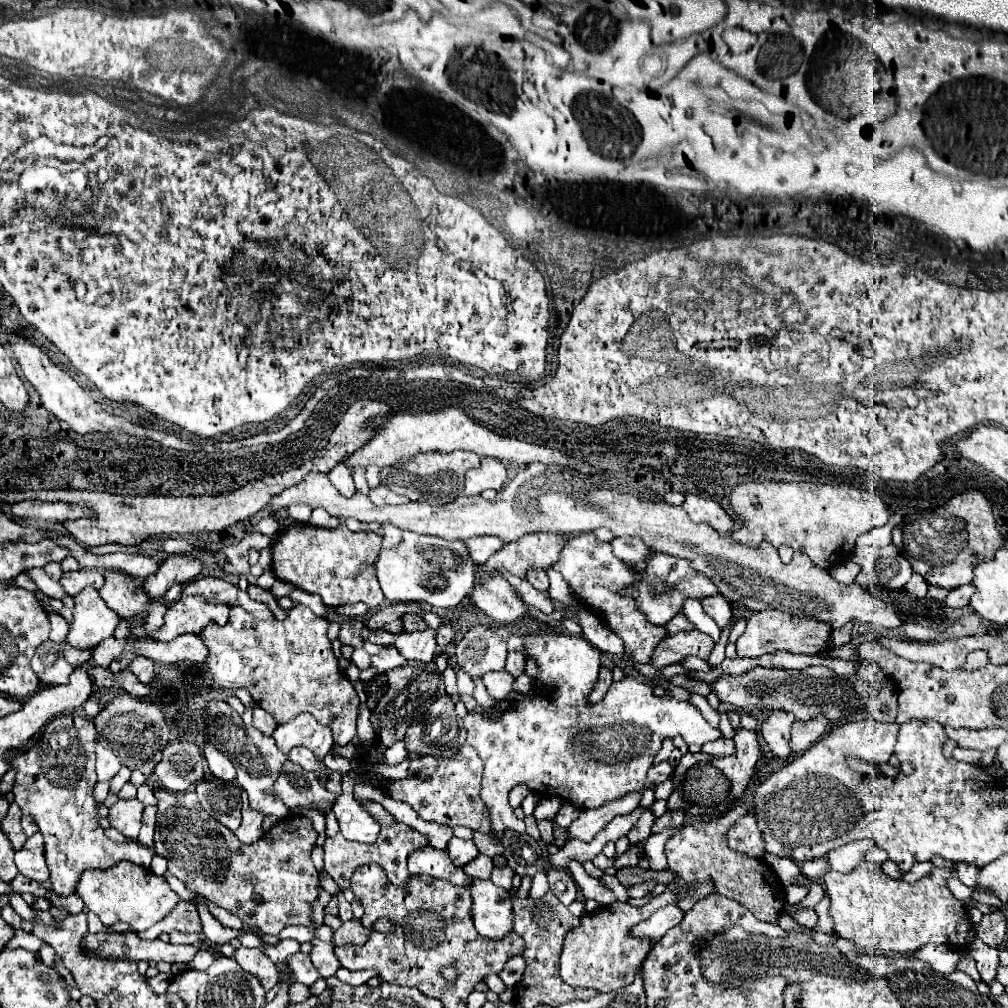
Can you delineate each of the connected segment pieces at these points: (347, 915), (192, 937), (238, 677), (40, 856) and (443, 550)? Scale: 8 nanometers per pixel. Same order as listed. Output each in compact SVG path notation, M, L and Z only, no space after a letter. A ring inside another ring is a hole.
M338 892L338 915L342 922L346 922L353 919L353 912L351 903L348 902L342 892Z
M170 932L170 944L194 944L200 942L200 934L180 934L180 932Z
M238 600L228 602L228 608L230 608L230 616L226 626L208 624L198 634L208 648L208 658L204 662L204 668L210 672L214 682L224 690L246 688L254 698L254 702L264 710L268 710L278 724L288 722L300 712L310 712L320 724L330 726L336 746L346 746L348 742L352 742L352 738L356 736L356 716L358 716L360 700L356 698L356 690L352 682L338 668L338 658L334 656L330 638L326 636L328 620L316 616L306 606L296 606L294 610L288 612L288 616L282 622L276 618L260 620L252 616L242 608Z
M40 832L30 836L22 850L14 854L14 864L30 880L44 882L48 880L48 866L44 862L44 840L40 838Z
M404 534L396 548L382 550L374 562L374 572L390 602L426 602L432 608L454 608L472 590L476 564L468 558L462 540L444 540L430 534Z

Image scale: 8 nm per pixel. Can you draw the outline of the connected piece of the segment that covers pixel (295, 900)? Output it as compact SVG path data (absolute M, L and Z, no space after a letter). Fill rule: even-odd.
M156 790L158 816L156 816L156 844L154 852L168 860L168 870L180 878L188 888L200 892L216 906L236 914L244 924L256 926L266 934L278 934L292 924L310 926L310 904L318 898L318 872L310 860L310 852L316 844L316 830L306 816L290 816L278 820L260 840L242 844L226 826L216 822L202 810L196 792L168 792Z

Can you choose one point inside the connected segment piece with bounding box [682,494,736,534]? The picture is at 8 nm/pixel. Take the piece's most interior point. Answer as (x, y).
(699, 509)

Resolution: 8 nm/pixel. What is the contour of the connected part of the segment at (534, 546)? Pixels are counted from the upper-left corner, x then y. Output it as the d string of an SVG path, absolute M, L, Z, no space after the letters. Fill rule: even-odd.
M536 532L526 534L514 542L508 542L498 550L486 564L479 566L480 576L496 574L498 568L508 570L518 578L526 578L530 568L550 568L558 562L568 536L556 532Z

